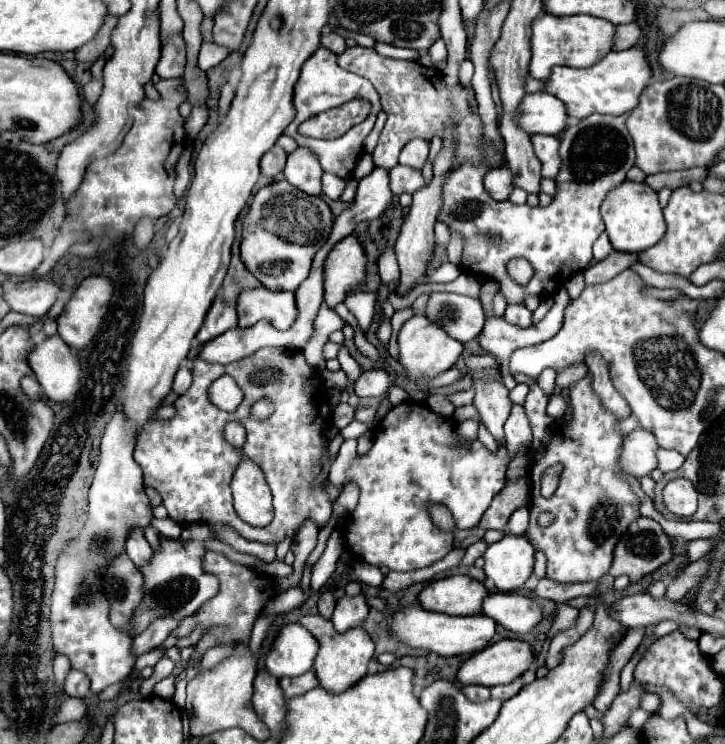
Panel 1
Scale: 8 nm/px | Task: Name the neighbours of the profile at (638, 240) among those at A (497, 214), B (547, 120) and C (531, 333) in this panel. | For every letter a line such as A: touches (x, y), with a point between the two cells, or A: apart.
A: touches (602, 204)
B: apart
C: apart

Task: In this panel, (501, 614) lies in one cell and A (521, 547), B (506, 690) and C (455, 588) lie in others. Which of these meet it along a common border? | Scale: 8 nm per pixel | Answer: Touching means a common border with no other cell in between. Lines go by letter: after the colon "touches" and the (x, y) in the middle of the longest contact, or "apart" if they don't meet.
A: touches (505, 591)
B: apart
C: touches (484, 600)

